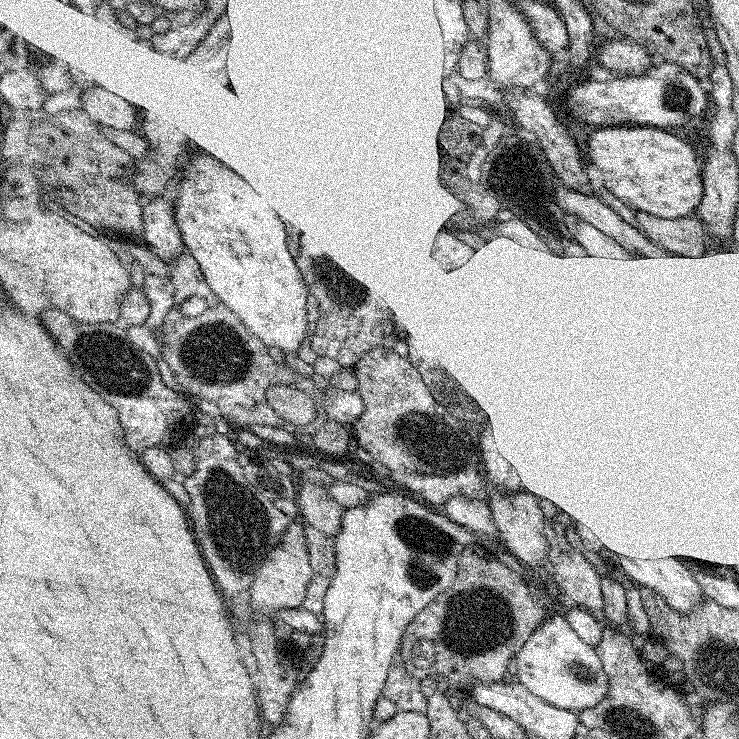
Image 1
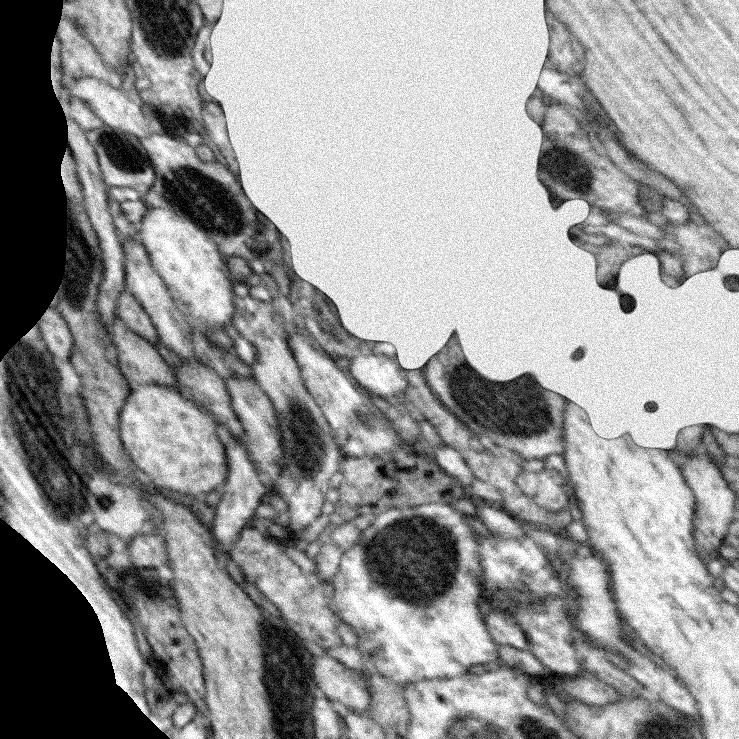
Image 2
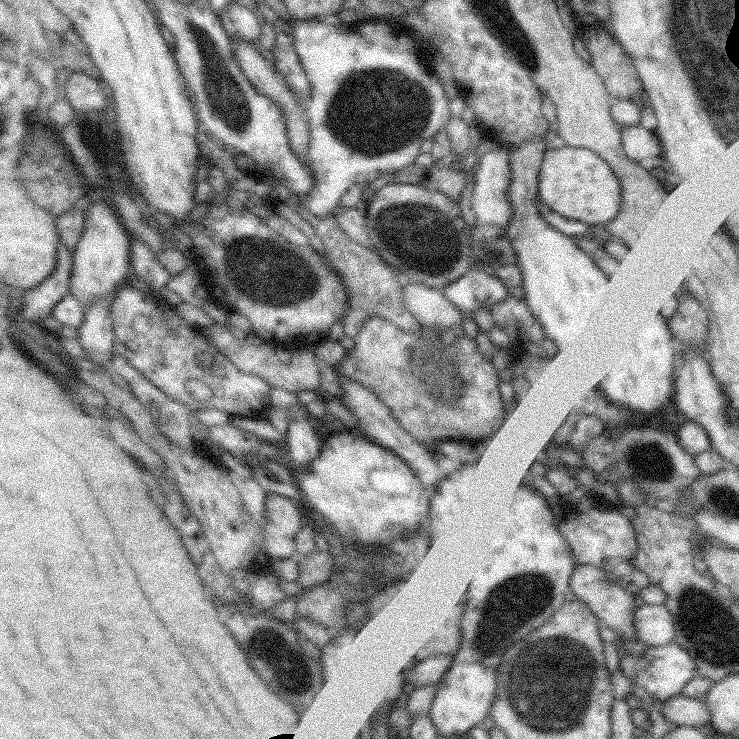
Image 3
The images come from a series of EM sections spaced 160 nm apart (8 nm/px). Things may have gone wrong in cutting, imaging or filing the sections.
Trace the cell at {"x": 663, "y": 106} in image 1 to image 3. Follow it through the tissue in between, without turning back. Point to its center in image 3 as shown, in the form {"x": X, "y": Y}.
{"x": 641, "y": 144}

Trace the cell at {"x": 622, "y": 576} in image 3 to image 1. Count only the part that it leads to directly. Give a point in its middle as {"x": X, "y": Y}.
{"x": 574, "y": 574}

